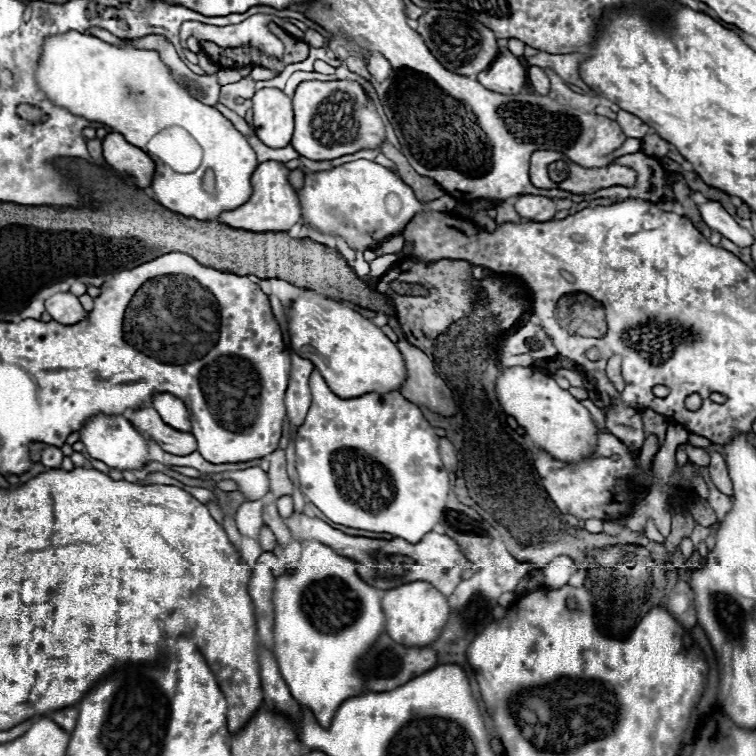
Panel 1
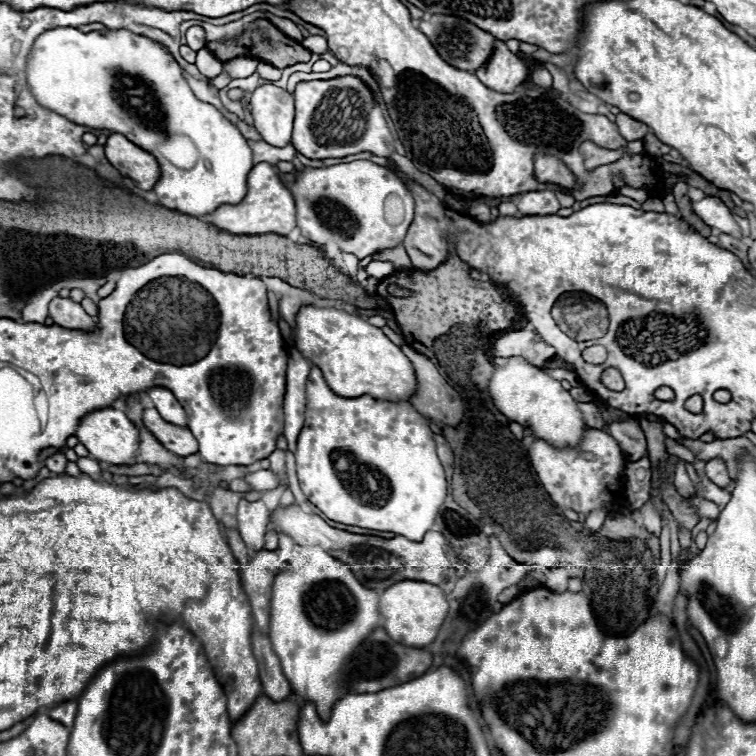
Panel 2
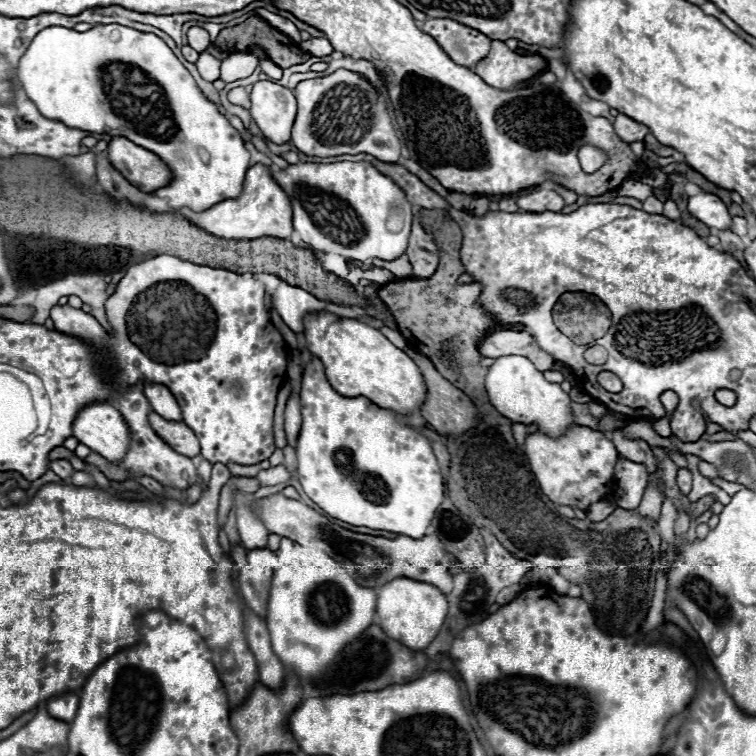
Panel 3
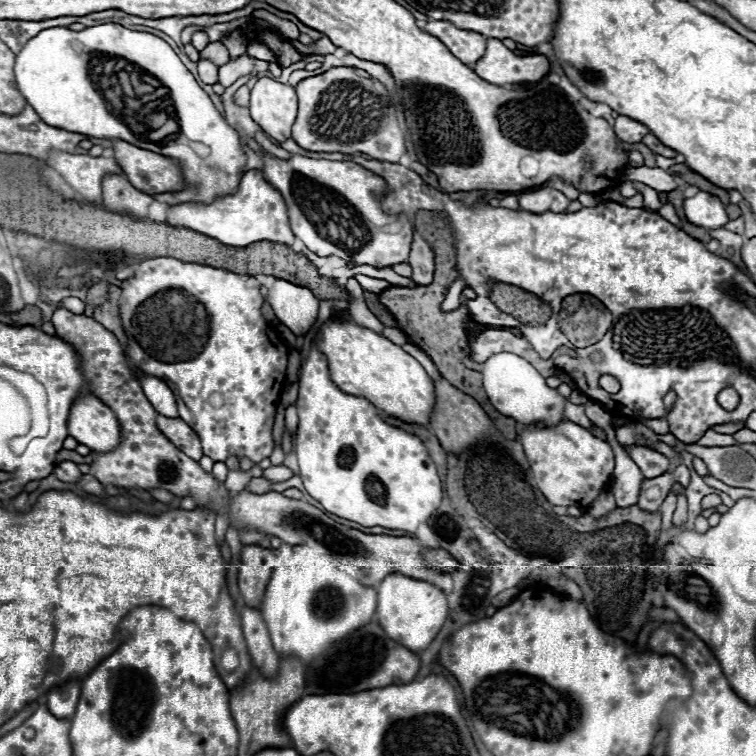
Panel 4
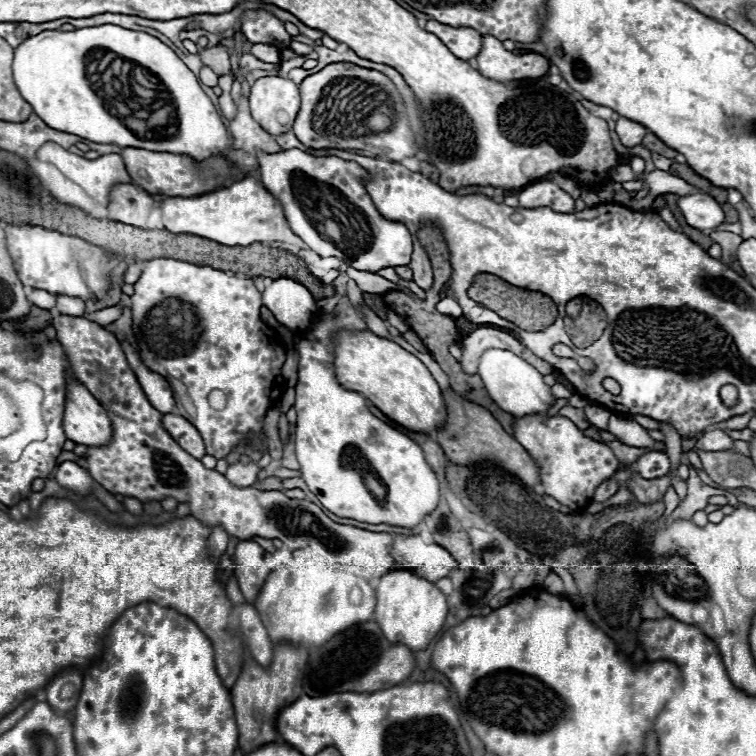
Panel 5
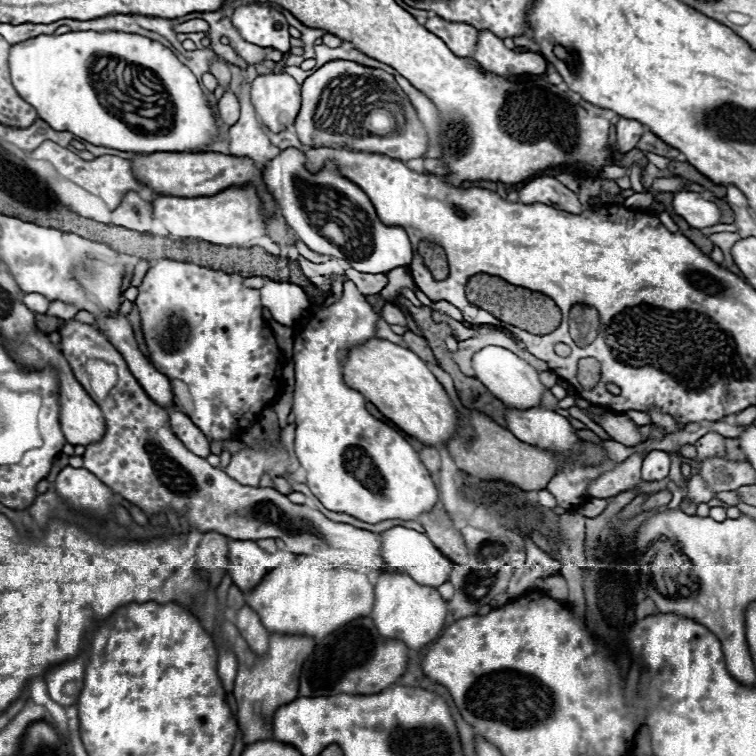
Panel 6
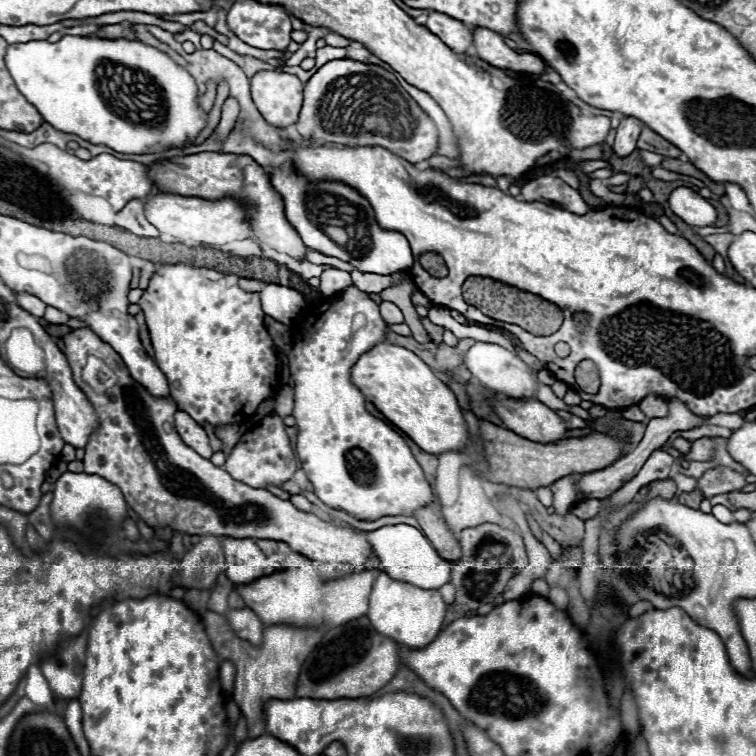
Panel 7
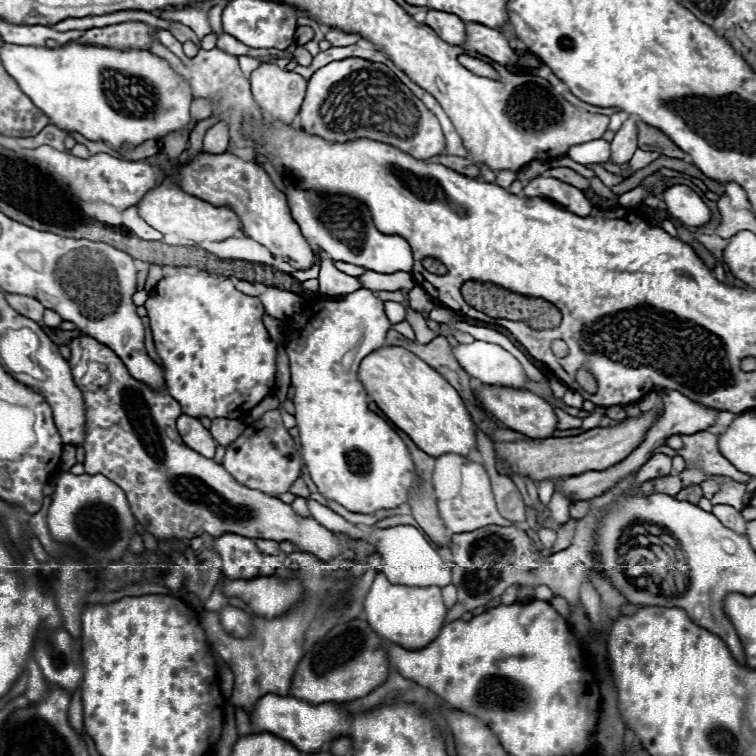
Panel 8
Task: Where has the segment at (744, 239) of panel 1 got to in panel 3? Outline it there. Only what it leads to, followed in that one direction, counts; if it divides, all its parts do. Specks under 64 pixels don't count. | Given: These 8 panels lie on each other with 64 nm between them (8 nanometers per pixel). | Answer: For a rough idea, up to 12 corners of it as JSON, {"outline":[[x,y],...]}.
{"outline":[[714,194],[690,198],[688,210],[708,228],[732,228],[726,204]]}

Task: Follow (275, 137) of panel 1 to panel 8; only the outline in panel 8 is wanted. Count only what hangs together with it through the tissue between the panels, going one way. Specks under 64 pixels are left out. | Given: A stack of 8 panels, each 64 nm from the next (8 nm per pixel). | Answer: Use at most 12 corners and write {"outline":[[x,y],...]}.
{"outline":[[266,62],[250,82],[260,110],[294,122],[306,92],[300,74]]}

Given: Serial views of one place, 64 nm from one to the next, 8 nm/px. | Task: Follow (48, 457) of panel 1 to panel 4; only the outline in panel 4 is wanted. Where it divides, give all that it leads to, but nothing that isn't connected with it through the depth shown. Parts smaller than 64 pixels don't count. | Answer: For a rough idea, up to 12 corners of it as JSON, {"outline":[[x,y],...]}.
{"outline":[[58,462],[54,474],[62,482],[76,482],[82,472],[74,462]]}

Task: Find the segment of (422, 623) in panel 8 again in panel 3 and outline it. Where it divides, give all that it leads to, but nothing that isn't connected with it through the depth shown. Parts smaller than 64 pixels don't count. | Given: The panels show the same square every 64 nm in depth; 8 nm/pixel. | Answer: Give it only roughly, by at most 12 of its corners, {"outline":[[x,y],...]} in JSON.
{"outline":[[396,578],[376,592],[374,624],[424,650],[448,614],[432,584]]}

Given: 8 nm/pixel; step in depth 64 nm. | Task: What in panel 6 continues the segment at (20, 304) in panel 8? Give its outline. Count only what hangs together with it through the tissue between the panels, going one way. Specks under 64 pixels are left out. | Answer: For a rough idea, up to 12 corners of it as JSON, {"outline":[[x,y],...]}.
{"outline":[[36,292],[24,294],[30,310],[44,314],[50,300]]}

